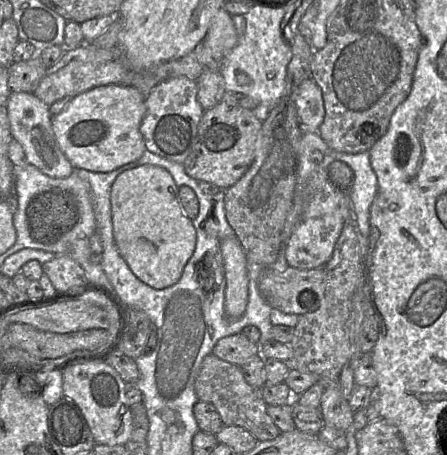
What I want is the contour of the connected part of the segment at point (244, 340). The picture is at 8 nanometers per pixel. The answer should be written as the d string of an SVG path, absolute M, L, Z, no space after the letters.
M243 333L221 338L213 353L220 359L241 366L259 354L259 344L253 343Z

